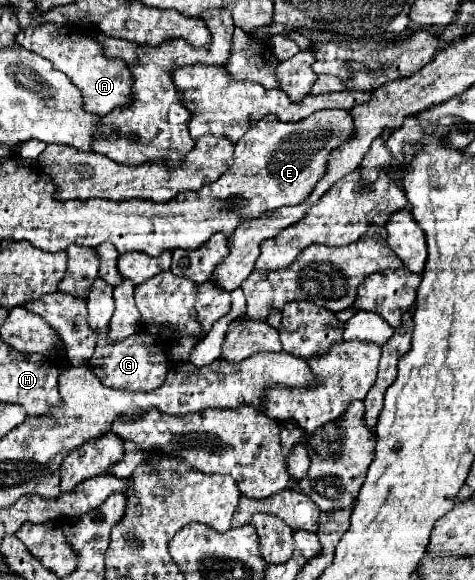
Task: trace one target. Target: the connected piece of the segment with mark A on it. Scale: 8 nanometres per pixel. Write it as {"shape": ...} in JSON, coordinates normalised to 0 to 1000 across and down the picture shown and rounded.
{"shape":[[[122,43],[55,47],[38,53],[34,74],[59,88],[93,95],[114,112],[114,119],[139,126],[173,160],[177,191],[198,198],[223,198],[240,184],[269,181],[265,174],[274,171],[274,150],[278,150],[269,116],[253,102],[219,98],[219,91],[211,91],[211,78],[202,78],[202,71],[194,71],[185,60],[173,60],[160,47],[122,47]]]}

